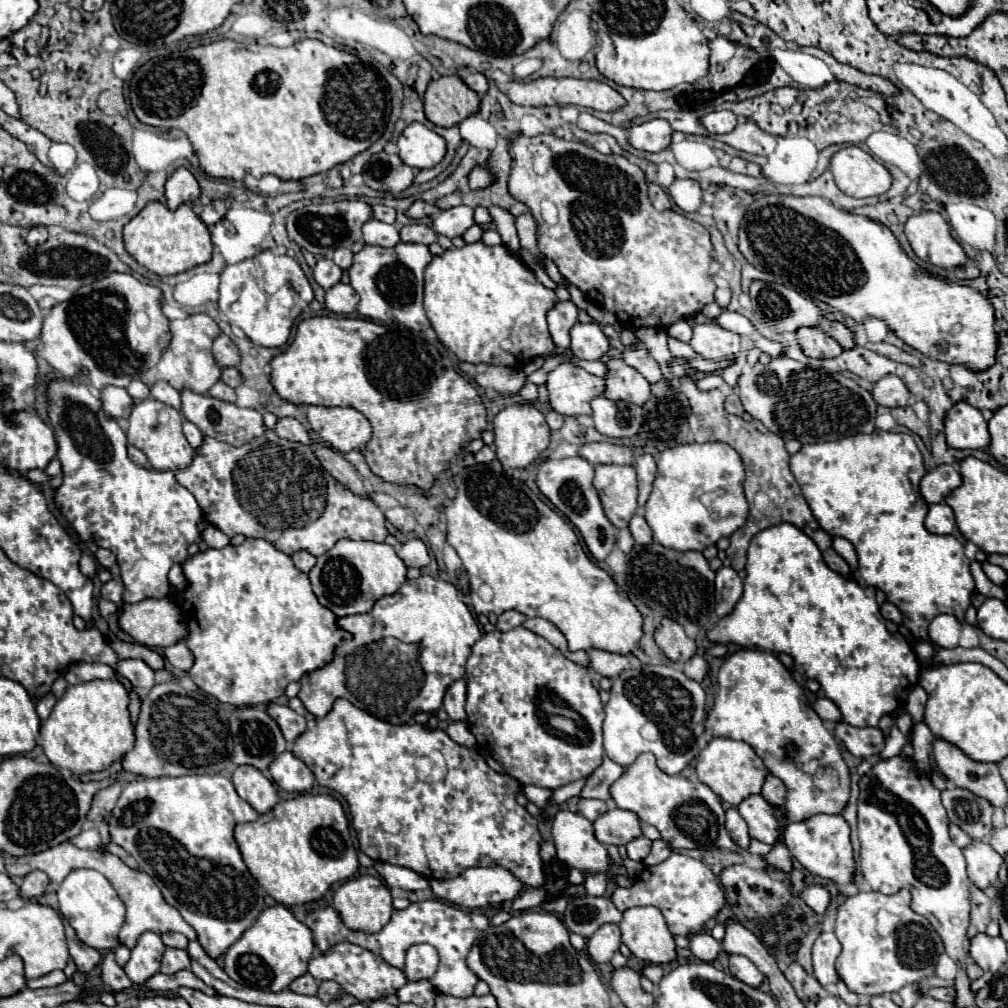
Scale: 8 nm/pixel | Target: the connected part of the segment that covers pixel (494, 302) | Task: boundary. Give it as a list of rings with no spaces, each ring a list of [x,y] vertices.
[[[477,241],[477,243],[465,245],[465,247],[461,247],[461,249],[453,247],[453,249],[447,249],[443,255],[433,257],[433,261],[431,261],[431,263],[427,265],[427,269],[425,269],[425,313],[427,313],[427,319],[431,321],[431,325],[433,325],[435,333],[437,333],[437,337],[439,337],[439,341],[441,341],[445,347],[449,347],[449,349],[457,355],[459,361],[467,361],[467,363],[475,363],[475,365],[477,365],[477,363],[491,363],[491,365],[505,365],[505,367],[523,367],[523,365],[527,363],[527,359],[545,357],[545,355],[555,353],[557,347],[555,347],[555,343],[553,343],[553,339],[551,339],[551,333],[549,333],[549,329],[547,329],[547,313],[549,313],[555,305],[557,305],[557,295],[555,295],[555,291],[543,287],[543,285],[535,279],[533,271],[531,271],[527,265],[523,265],[523,263],[521,263],[507,247],[503,247],[503,245],[489,247],[489,245],[481,243],[481,241]]]

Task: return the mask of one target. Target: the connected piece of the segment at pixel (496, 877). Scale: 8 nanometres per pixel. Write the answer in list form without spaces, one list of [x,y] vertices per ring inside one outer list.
[[[475,867],[475,869],[467,869],[463,871],[459,877],[455,879],[431,879],[431,891],[437,899],[455,903],[463,909],[475,909],[475,907],[485,907],[485,905],[495,905],[495,903],[503,903],[503,901],[511,901],[515,899],[523,889],[523,883],[509,871],[503,867]]]

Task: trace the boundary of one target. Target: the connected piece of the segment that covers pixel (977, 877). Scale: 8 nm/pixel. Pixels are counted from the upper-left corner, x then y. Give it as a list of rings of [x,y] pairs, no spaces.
[[[973,841],[967,849],[963,849],[963,855],[967,861],[969,881],[975,887],[985,891],[997,883],[997,871],[1003,865],[1003,855],[995,853],[995,849],[983,841]]]

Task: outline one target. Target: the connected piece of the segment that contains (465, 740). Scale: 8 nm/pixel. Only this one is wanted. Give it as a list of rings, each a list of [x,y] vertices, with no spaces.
[[[459,721],[459,723],[449,723],[447,735],[449,735],[455,743],[459,743],[459,745],[463,745],[463,747],[475,749],[475,745],[477,745],[475,737],[473,737],[471,731],[467,729],[467,723],[463,723],[463,721]]]

